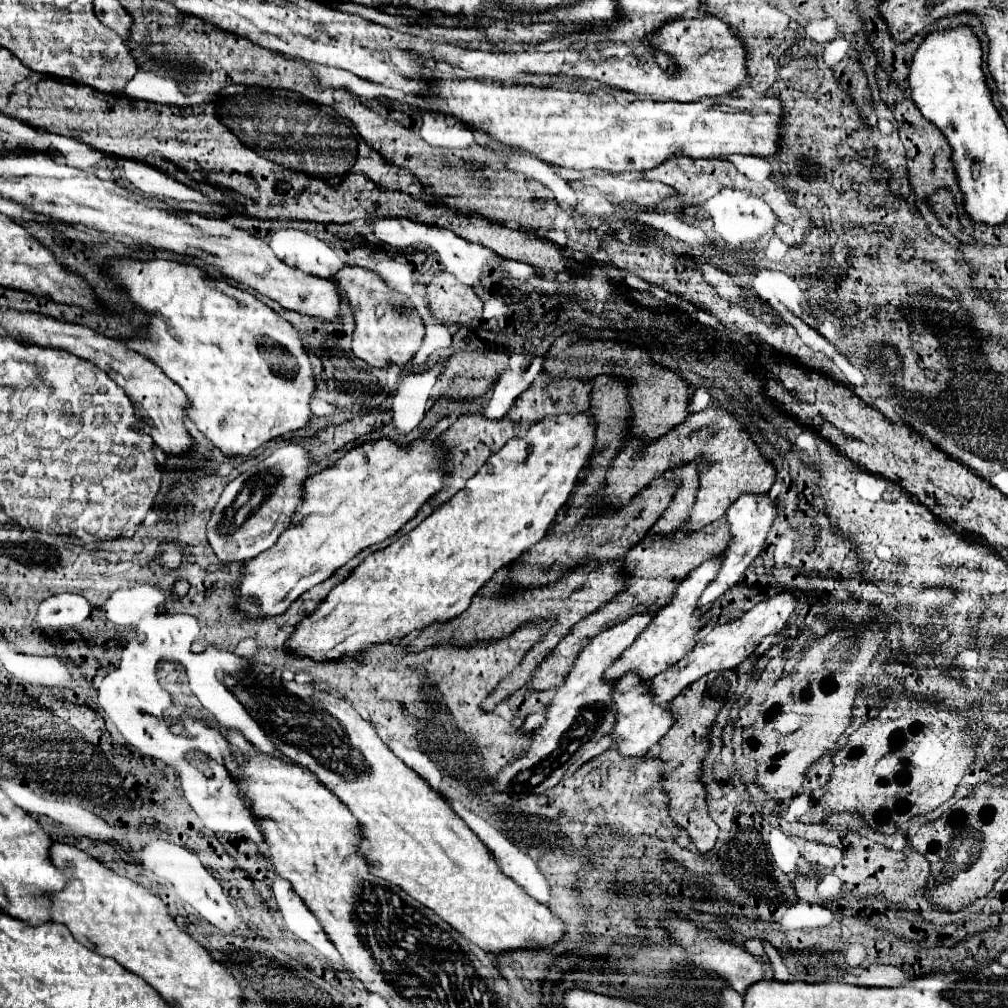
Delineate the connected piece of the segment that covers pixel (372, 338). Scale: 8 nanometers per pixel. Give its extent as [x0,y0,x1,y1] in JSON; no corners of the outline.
[336,267,426,369]

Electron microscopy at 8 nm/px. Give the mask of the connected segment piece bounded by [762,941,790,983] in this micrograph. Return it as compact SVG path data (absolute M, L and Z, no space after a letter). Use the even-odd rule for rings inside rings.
M764 941L762 945L765 953L770 959L774 981L780 981L780 983L790 981L790 969L788 969L788 965L784 963L784 959L782 959L783 957L779 955L777 950L772 947L770 943Z

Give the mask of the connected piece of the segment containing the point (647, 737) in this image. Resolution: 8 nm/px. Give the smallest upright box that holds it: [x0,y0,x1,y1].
[610,675,674,757]

